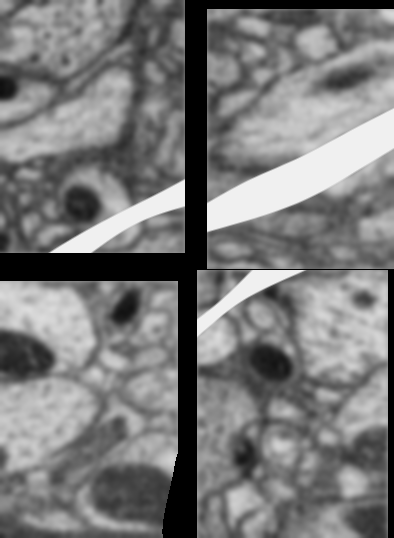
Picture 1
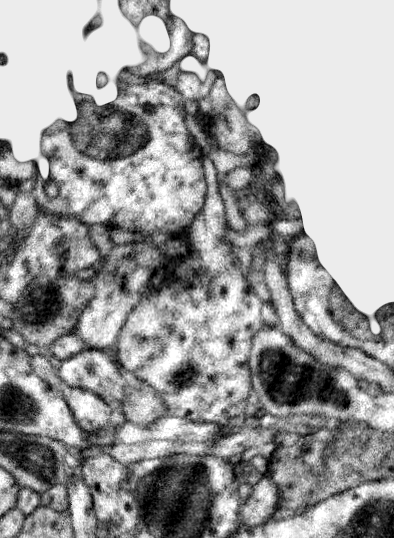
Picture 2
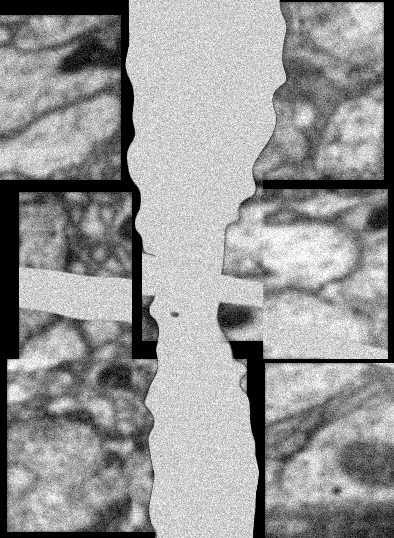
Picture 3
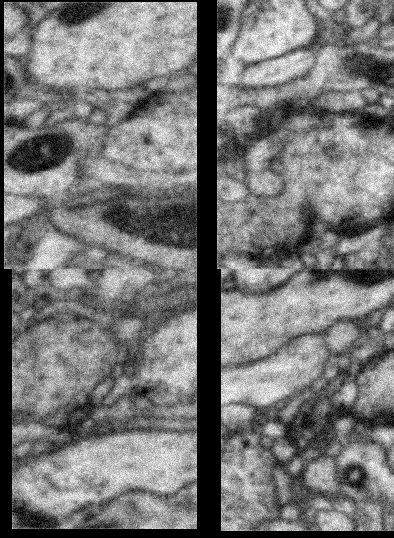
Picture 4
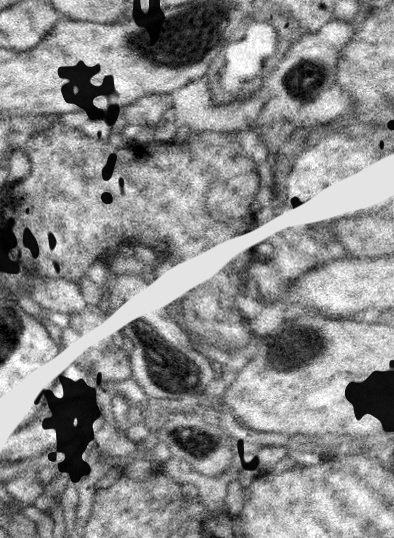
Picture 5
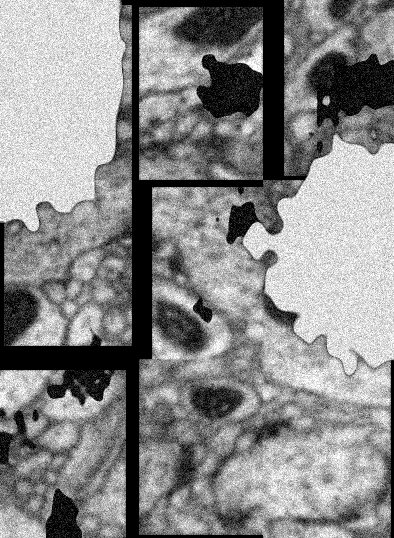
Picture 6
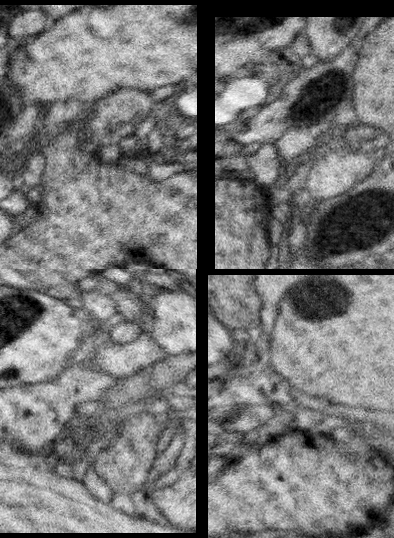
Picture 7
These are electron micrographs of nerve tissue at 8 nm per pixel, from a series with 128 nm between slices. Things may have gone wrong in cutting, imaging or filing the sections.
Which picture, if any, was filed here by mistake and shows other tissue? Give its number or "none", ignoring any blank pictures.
2

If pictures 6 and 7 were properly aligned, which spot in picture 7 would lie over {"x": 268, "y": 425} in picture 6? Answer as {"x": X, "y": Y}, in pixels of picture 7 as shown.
{"x": 285, "y": 433}

